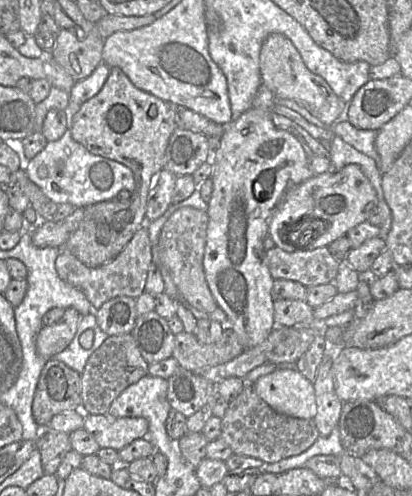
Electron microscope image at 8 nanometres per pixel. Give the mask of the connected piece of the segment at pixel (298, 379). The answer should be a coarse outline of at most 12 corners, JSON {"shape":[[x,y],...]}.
{"shape":[[279,369],[253,387],[274,411],[313,419],[313,383]]}

